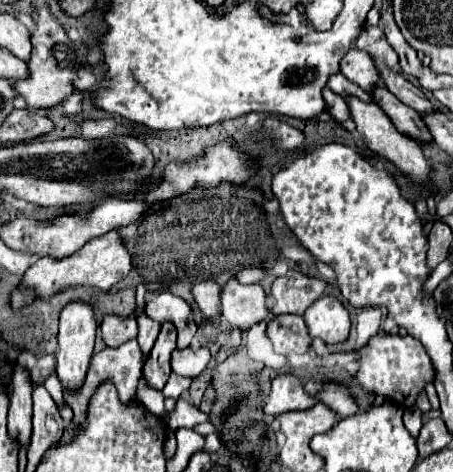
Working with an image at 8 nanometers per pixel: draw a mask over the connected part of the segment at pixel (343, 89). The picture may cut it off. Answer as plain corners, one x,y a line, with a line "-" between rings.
341,73
329,77
327,87
329,87
333,93
337,93
337,95
341,95
341,97
345,97
345,99
349,99
349,97
361,97
361,101
373,101
373,99
369,99
369,95
367,95
359,85
351,83
351,81
345,79

